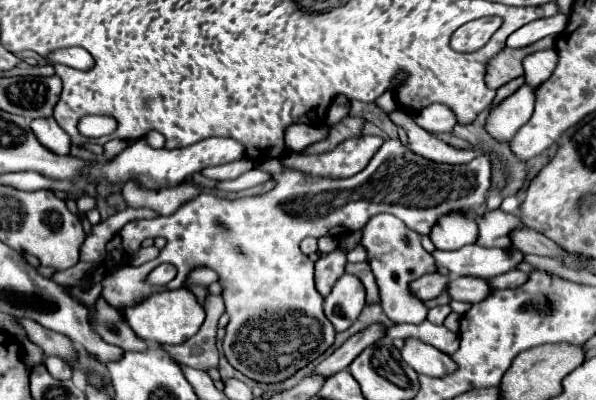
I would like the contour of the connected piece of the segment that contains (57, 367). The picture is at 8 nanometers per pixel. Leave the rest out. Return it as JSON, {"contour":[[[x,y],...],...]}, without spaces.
{"contour":[[[46,357],[46,369],[56,379],[72,379],[72,369],[66,365],[66,361],[60,361],[60,357]]]}

